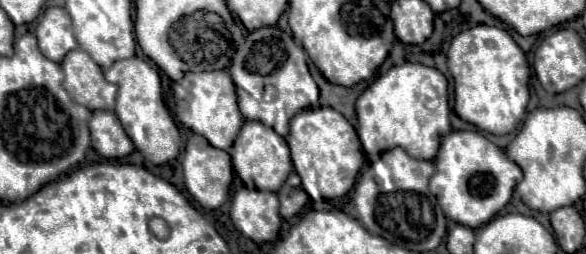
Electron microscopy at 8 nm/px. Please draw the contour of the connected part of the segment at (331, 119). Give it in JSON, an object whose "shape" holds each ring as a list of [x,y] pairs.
{"shape":[[[332,107],[304,109],[292,117],[290,135],[286,141],[290,147],[294,170],[302,177],[302,187],[311,198],[314,210],[324,210],[326,201],[342,197],[352,189],[364,163],[364,153],[354,127],[346,121],[344,115]]]}

